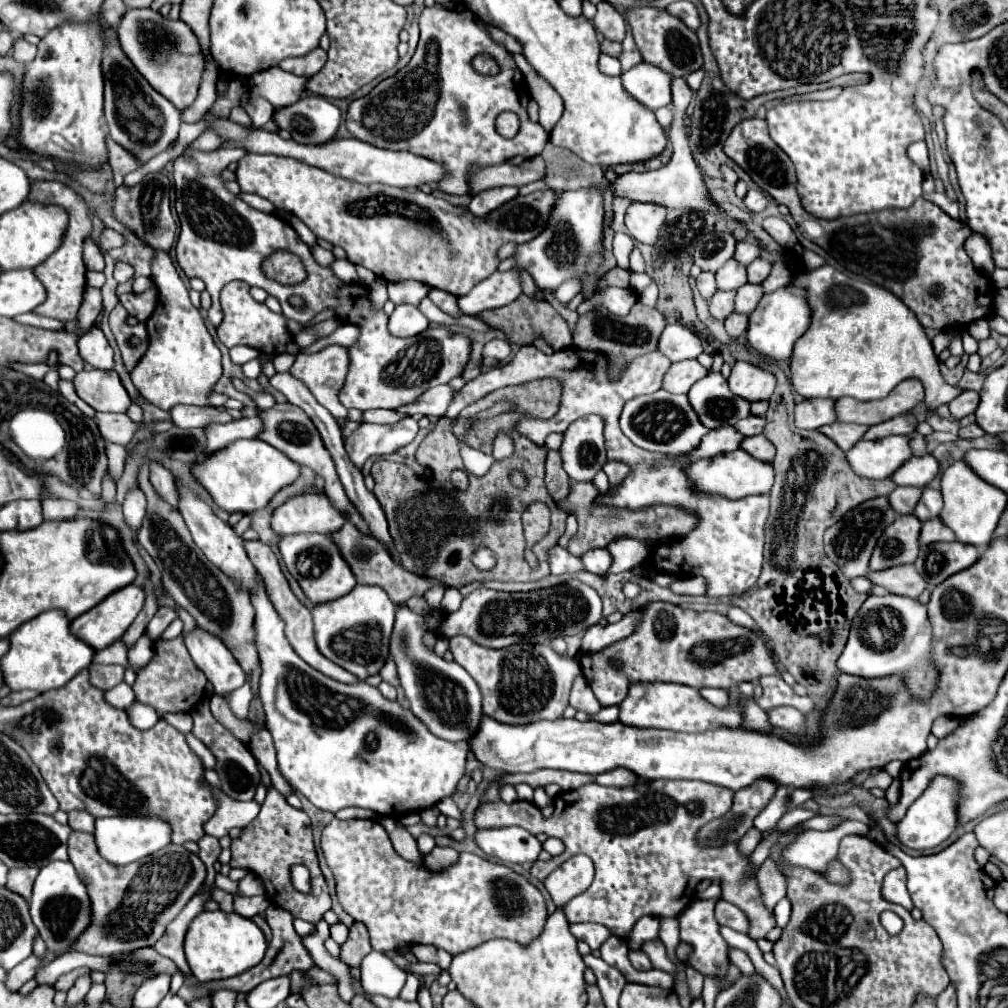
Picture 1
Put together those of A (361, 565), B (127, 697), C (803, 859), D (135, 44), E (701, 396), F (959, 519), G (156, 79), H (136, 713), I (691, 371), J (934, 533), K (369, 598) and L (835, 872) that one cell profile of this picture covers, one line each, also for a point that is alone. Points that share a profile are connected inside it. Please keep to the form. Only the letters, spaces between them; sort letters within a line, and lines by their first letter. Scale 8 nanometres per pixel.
A
B
C
D G
E
F
H
I
J
K
L

